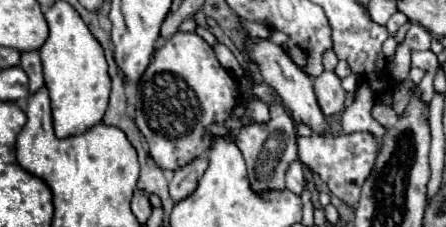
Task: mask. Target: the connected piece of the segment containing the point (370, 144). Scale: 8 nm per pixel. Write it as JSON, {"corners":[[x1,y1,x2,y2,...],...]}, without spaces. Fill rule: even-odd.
{"corners":[[311,134,309,138,297,138,299,160,309,166,329,190,339,196,347,206,355,206,359,200,361,186,369,172,373,170,373,160,377,158,377,142,371,134,343,134,343,136,321,136]]}

